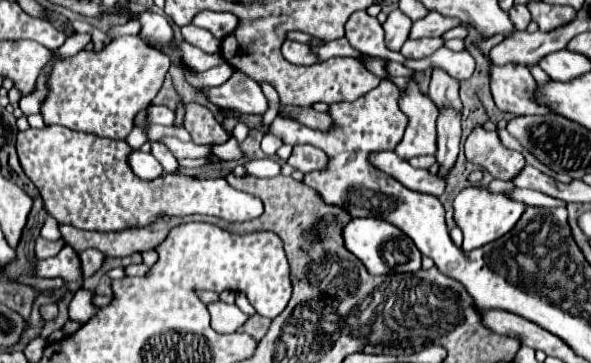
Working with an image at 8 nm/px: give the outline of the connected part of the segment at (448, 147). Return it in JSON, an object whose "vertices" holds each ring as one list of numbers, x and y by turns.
{"vertices":[[445,109,437,119,437,153,435,159,439,163,439,177,445,179,453,169,459,155,459,139,461,139,461,113,453,109]]}

